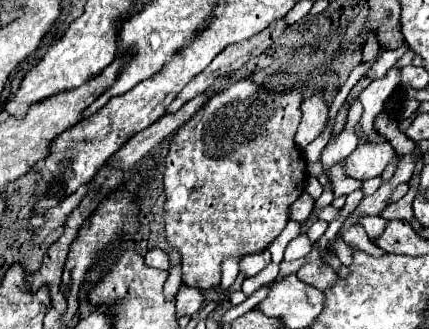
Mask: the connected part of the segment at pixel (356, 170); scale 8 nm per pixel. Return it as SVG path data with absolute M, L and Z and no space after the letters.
M389 142L359 144L357 150L351 156L347 156L345 172L357 180L369 180L369 178L381 176L387 164L391 164L395 158L397 158L397 152Z

